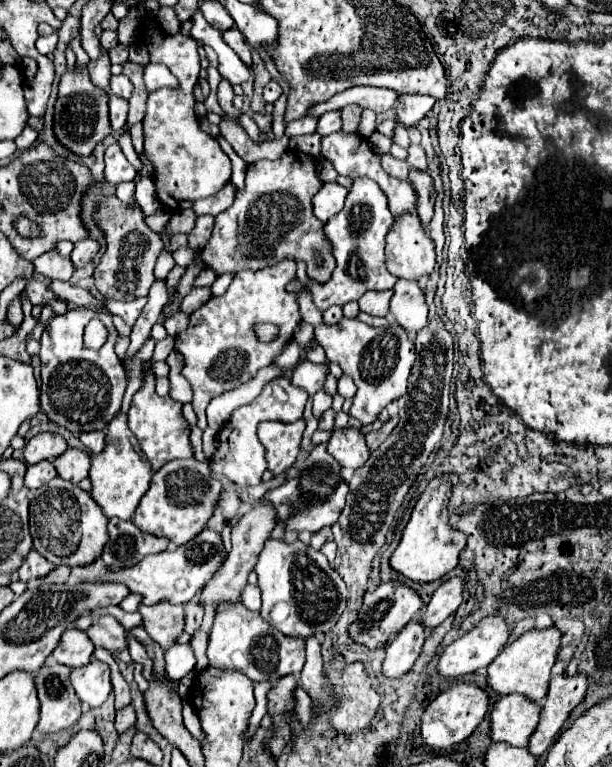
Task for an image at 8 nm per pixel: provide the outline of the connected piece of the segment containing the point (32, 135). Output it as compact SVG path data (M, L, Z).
M25 124L23 132L15 138L15 144L17 144L17 148L29 148L37 140L37 137L38 133L33 128L29 128L29 124Z

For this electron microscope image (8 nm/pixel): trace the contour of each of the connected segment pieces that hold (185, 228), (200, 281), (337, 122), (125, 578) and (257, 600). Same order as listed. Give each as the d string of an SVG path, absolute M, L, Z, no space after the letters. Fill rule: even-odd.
M193 210L177 212L177 214L173 214L173 218L167 224L167 232L169 234L177 234L177 232L189 234L193 230L193 226L195 226L195 220L197 220L197 216L195 216Z
M205 268L205 270L201 270L201 274L193 280L193 288L199 288L199 286L211 286L213 282L215 282L215 272L211 270L211 268Z
M339 110L325 112L317 122L317 134L325 136L325 134L331 134L337 130L341 130L341 112Z
M205 528L203 532L199 532L197 538L189 540L187 544L175 550L165 550L161 554L147 556L141 560L141 564L133 568L121 568L121 570L107 572L101 578L101 582L125 584L131 592L143 598L143 604L157 604L167 598L173 604L185 604L195 598L195 594L205 586L209 578L213 578L213 574L221 566L223 556L225 556L225 550L221 546L221 536L215 530Z
M247 584L241 590L241 604L247 606L249 610L259 610L261 608L261 590L259 590L259 586Z

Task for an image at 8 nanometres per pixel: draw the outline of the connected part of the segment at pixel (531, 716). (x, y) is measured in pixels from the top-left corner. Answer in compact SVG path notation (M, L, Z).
M519 694L501 696L491 710L491 740L525 746L535 732L541 708Z

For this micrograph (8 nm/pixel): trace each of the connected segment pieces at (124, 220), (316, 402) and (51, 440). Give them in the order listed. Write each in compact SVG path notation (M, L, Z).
M117 196L101 198L99 210L93 216L107 242L105 254L101 256L101 262L93 274L97 290L105 298L115 298L115 300L135 300L135 298L147 296L151 284L155 282L153 268L155 268L157 256L163 250L161 236L155 234L145 224L145 218L139 206L133 208L131 204L121 202Z
M321 390L321 392L317 392L317 394L313 396L313 414L315 414L315 418L321 418L321 414L323 414L329 406L331 406L331 396L329 396L325 390Z
M41 432L25 444L25 462L37 464L41 460L55 460L65 450L67 450L67 442L61 434Z

